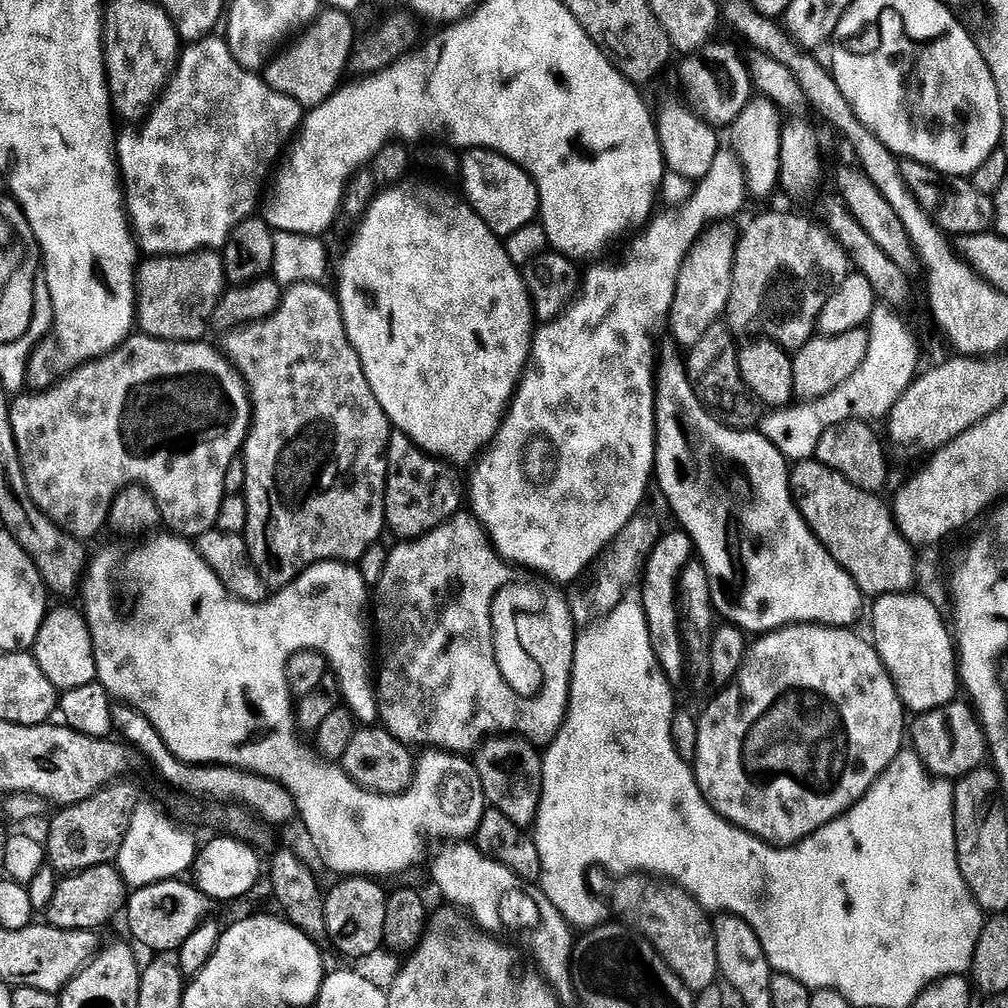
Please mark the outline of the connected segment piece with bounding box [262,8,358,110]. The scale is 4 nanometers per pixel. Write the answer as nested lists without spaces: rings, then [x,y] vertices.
[[[336,8],[321,11],[320,15],[283,51],[264,65],[262,69],[264,83],[273,88],[278,95],[294,98],[294,102],[298,102],[305,110],[325,104],[336,89],[341,87],[345,79],[344,71],[347,73],[350,68],[352,49],[358,39],[358,33],[352,29],[352,19],[349,13],[340,12]]]

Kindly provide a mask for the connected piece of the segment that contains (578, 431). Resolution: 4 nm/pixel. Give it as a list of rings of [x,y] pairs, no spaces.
[[[721,146],[708,176],[695,185],[692,195],[683,201],[679,209],[681,212],[676,217],[657,215],[639,233],[641,236],[632,248],[632,257],[625,264],[618,264],[615,267],[602,264],[598,268],[590,269],[588,273],[585,271],[582,276],[582,287],[571,306],[557,320],[537,327],[536,335],[532,337],[532,358],[524,370],[524,378],[516,390],[516,397],[509,405],[504,425],[501,426],[491,447],[475,461],[471,469],[472,481],[469,484],[467,481],[466,484],[466,500],[467,503],[468,500],[472,503],[471,515],[475,516],[488,532],[496,553],[509,564],[519,566],[521,569],[529,568],[532,572],[541,572],[542,575],[549,576],[552,582],[564,586],[562,584],[578,579],[584,571],[585,575],[593,567],[594,562],[600,559],[600,553],[608,547],[608,543],[643,509],[640,507],[644,504],[648,483],[650,485],[653,483],[656,471],[656,374],[652,335],[655,334],[656,327],[659,324],[661,327],[661,324],[668,319],[668,311],[672,309],[674,302],[680,267],[684,265],[689,250],[699,239],[701,232],[709,224],[724,222],[732,218],[728,216],[738,215],[743,210],[744,203],[749,203],[749,200],[748,182],[742,162],[731,147]]]

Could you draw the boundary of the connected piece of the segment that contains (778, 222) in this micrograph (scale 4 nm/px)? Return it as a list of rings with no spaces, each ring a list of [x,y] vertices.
[[[764,212],[754,217],[744,232],[742,228],[726,313],[733,337],[763,338],[797,350],[817,335],[826,302],[850,275],[846,250],[827,227],[817,224],[788,212]]]

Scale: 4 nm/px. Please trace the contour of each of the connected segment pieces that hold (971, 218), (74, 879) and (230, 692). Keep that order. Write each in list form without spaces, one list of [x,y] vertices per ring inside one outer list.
[[[900,160],[900,170],[910,194],[918,198],[918,206],[940,225],[949,237],[959,238],[970,234],[982,234],[994,224],[993,197],[974,190],[971,179],[962,176],[945,176],[917,160]]]
[[[115,863],[103,864],[102,866],[94,866],[90,870],[82,870],[81,872],[73,872],[65,875],[63,879],[57,883],[54,890],[54,899],[50,901],[50,906],[46,913],[47,923],[54,928],[62,930],[93,930],[103,929],[103,924],[108,924],[116,915],[125,911],[130,895],[128,884],[124,881],[119,867]]]
[[[156,534],[153,535],[147,542],[141,543],[138,547],[140,546],[141,548],[138,548],[134,552],[130,553],[129,556],[125,558],[125,560],[107,560],[106,557],[100,556],[97,558],[97,560],[95,557],[95,559],[93,559],[91,563],[89,563],[85,581],[82,585],[82,597],[84,596],[84,600],[86,603],[88,603],[88,605],[86,605],[85,607],[83,606],[82,612],[88,619],[90,634],[93,638],[94,658],[97,662],[97,681],[104,687],[104,689],[106,689],[106,691],[108,691],[109,696],[115,698],[117,701],[119,701],[119,703],[131,705],[137,711],[141,712],[141,714],[144,715],[146,719],[148,719],[149,722],[153,724],[154,730],[156,730],[158,734],[161,735],[162,741],[165,742],[166,746],[170,749],[170,751],[173,752],[177,759],[184,761],[188,765],[228,765],[232,768],[240,768],[244,769],[247,772],[252,772],[254,775],[265,776],[268,779],[272,779],[274,782],[280,783],[293,796],[293,800],[296,803],[297,813],[300,813],[303,816],[304,812],[304,824],[306,827],[308,827],[309,834],[312,835],[314,839],[316,839],[316,852],[321,856],[322,859],[324,859],[325,866],[328,867],[332,872],[341,872],[339,875],[344,878],[352,878],[355,876],[360,878],[381,878],[380,876],[396,876],[399,874],[399,872],[402,872],[401,874],[408,874],[413,871],[414,868],[412,867],[414,867],[415,864],[423,858],[424,847],[427,846],[428,840],[448,840],[444,842],[464,842],[469,838],[475,837],[478,822],[482,822],[482,814],[484,813],[484,809],[486,807],[486,801],[484,798],[484,791],[482,790],[482,786],[480,785],[480,779],[478,778],[478,774],[476,773],[476,765],[471,759],[465,758],[460,754],[441,752],[439,750],[425,751],[423,753],[424,757],[422,755],[419,757],[418,763],[416,765],[416,776],[412,779],[412,784],[410,785],[410,787],[408,787],[406,791],[403,792],[403,794],[401,794],[400,796],[380,796],[376,792],[367,792],[365,788],[354,783],[352,779],[344,773],[343,767],[341,767],[339,763],[325,759],[324,756],[322,756],[311,743],[308,743],[308,745],[303,744],[303,742],[300,741],[301,733],[298,731],[298,717],[296,715],[296,709],[294,707],[294,697],[292,691],[290,690],[290,686],[288,685],[288,679],[286,678],[286,666],[288,665],[288,659],[290,659],[290,657],[294,654],[298,654],[298,650],[314,649],[316,652],[322,653],[322,655],[327,658],[329,667],[331,668],[333,675],[336,675],[337,678],[339,678],[343,701],[347,704],[347,707],[349,707],[351,711],[355,713],[357,721],[360,721],[364,724],[372,724],[379,719],[379,704],[376,698],[375,681],[370,675],[370,632],[369,629],[367,632],[364,626],[364,603],[366,603],[367,600],[369,603],[370,588],[369,585],[364,583],[364,579],[362,578],[359,567],[353,566],[348,562],[327,560],[325,564],[315,564],[313,568],[306,569],[305,572],[302,572],[300,574],[300,577],[298,579],[293,580],[292,583],[288,584],[286,587],[279,589],[279,591],[277,591],[275,594],[269,595],[265,602],[261,604],[248,604],[244,600],[235,599],[231,596],[231,594],[228,593],[226,586],[222,586],[222,582],[218,578],[218,574],[214,574],[214,570],[210,570],[210,566],[206,566],[206,562],[202,557],[200,557],[200,549],[195,543],[189,542],[187,539],[181,538],[175,534]]]

